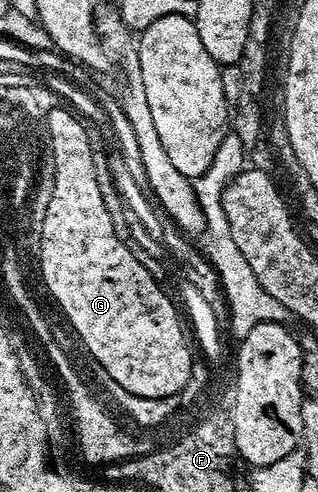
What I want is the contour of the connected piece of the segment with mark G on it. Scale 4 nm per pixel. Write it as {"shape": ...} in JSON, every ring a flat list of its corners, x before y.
{"shape":[[60,109,54,112,47,125,56,135,55,158,59,166,55,198,42,227,43,268,47,280,55,296,70,312,79,332,86,337,91,351,110,369,112,376,126,384,130,394,153,399,178,397,189,382,192,349,183,341,183,328,179,325,175,304,163,293,164,289,149,274,149,270,133,258,122,236,113,230,113,218,109,218,109,210,105,210,101,190,97,187,97,170,93,170,91,149,93,137,87,133,88,125,74,111,61,114]]}

